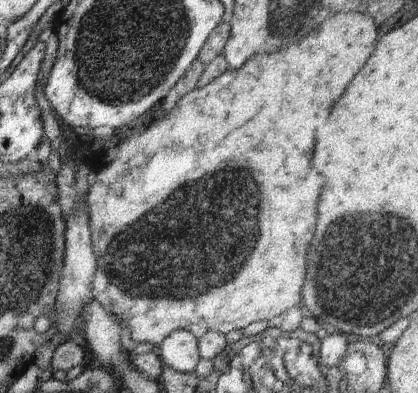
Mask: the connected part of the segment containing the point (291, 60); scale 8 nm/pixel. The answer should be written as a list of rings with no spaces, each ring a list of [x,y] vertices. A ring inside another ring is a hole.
[[[338,13],[324,20],[324,24],[320,24],[320,28],[308,34],[300,44],[292,44],[288,46],[288,50],[256,54],[240,70],[229,69],[212,80],[210,84],[188,92],[186,96],[178,100],[172,112],[158,115],[144,132],[134,130],[120,133],[120,138],[124,142],[118,146],[114,160],[110,164],[104,162],[100,166],[102,172],[94,173],[96,181],[89,188],[85,200],[92,248],[98,262],[97,274],[92,279],[94,299],[104,310],[114,314],[121,326],[130,330],[134,343],[152,343],[158,349],[160,342],[166,336],[181,329],[188,330],[198,340],[206,332],[211,331],[225,336],[234,330],[243,331],[256,322],[269,322],[290,308],[300,306],[298,302],[302,302],[302,290],[306,282],[304,262],[306,262],[308,244],[312,240],[314,226],[316,226],[316,202],[324,184],[324,178],[310,166],[312,154],[308,154],[308,150],[314,150],[314,134],[320,132],[320,128],[324,128],[324,122],[328,120],[328,110],[332,108],[332,104],[342,96],[344,88],[354,78],[354,74],[364,67],[370,56],[373,56],[379,41],[377,29],[378,27],[368,14]],[[178,266],[180,266],[180,298],[178,298]]]

